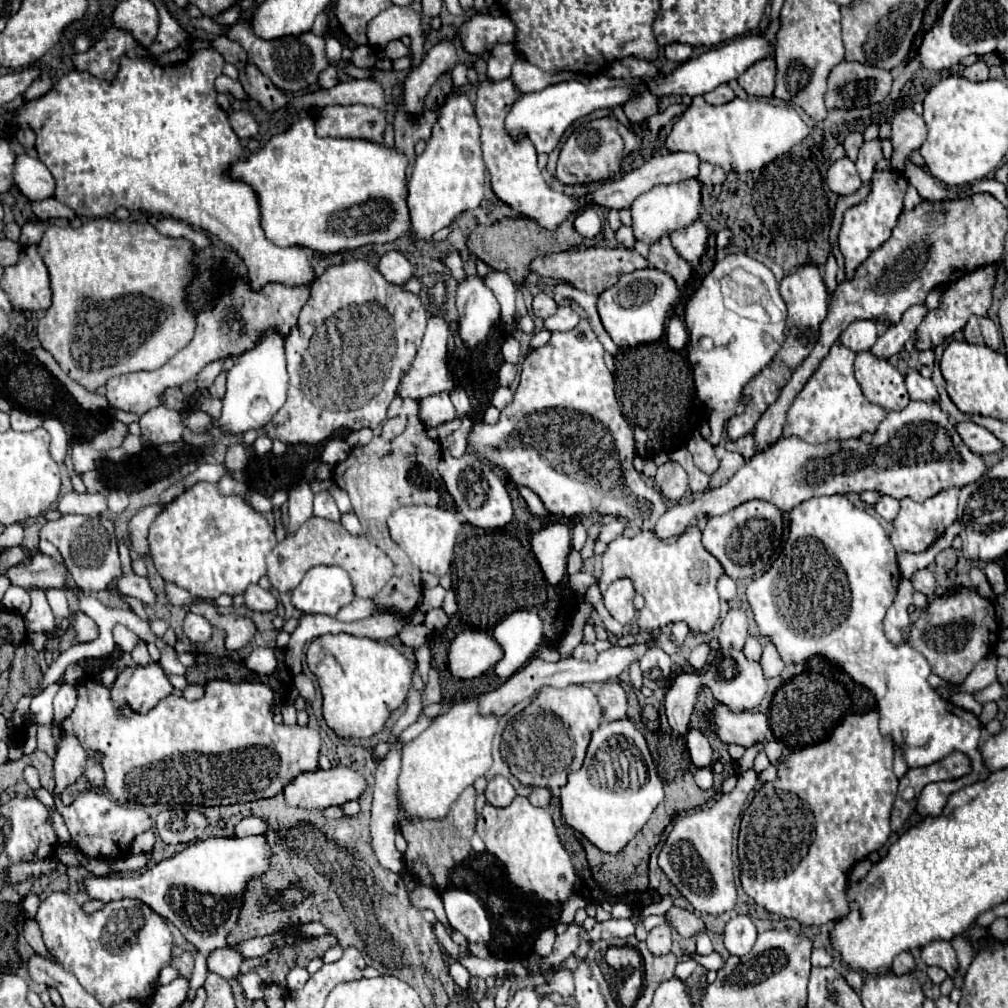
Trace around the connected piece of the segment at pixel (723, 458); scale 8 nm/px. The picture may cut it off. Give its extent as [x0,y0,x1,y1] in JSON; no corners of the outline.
[709,447,745,489]

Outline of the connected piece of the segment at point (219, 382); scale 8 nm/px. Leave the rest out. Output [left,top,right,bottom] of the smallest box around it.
[209,373,225,399]

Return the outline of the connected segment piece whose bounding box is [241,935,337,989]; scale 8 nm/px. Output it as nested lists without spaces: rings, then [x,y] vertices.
[[[323,935],[323,937],[303,939],[295,945],[275,947],[261,957],[245,959],[241,965],[241,973],[253,971],[263,979],[265,985],[279,985],[285,989],[287,987],[285,977],[293,967],[297,967],[297,965],[307,967],[307,963],[311,959],[323,957],[323,953],[333,945],[337,945],[337,939],[333,935]]]

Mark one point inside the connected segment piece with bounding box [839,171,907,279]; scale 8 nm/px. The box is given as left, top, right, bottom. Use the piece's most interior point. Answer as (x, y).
(866, 226)

